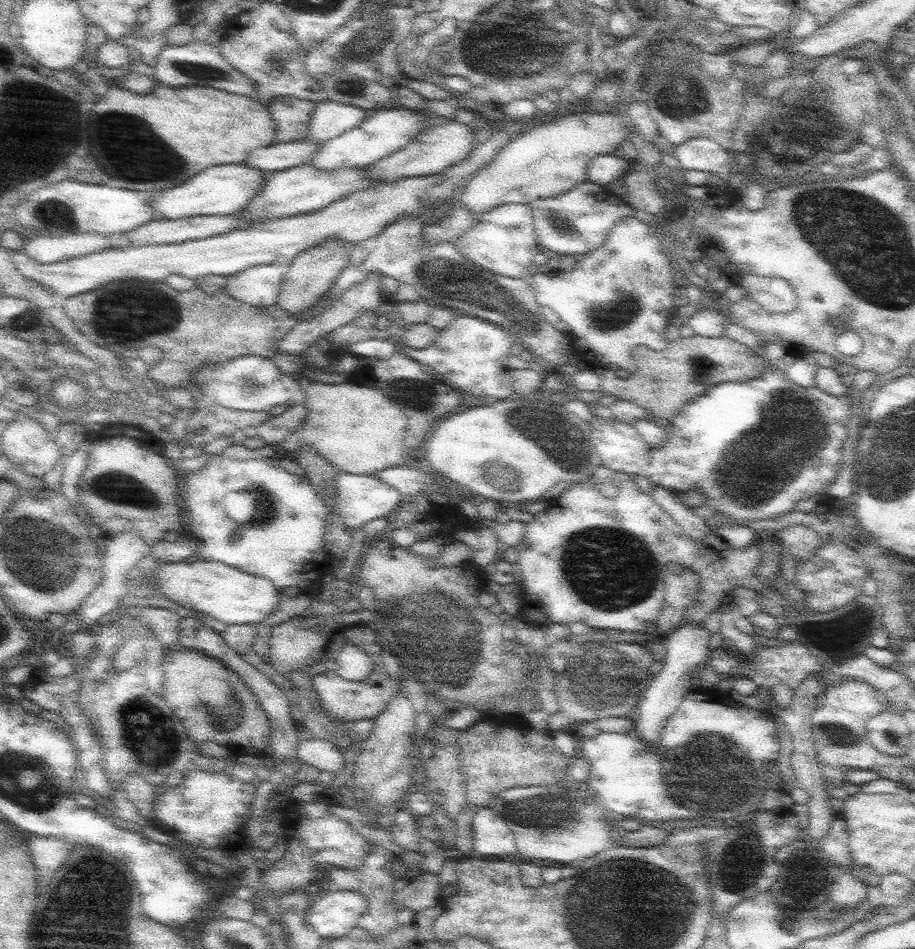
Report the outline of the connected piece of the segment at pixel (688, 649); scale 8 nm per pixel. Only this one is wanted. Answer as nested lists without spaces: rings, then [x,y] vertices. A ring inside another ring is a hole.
[[[684,623],[668,634],[666,641],[667,651],[664,661],[664,668],[660,675],[650,676],[646,684],[644,684],[642,697],[638,707],[640,716],[635,724],[637,733],[639,734],[643,744],[657,744],[660,742],[666,722],[672,716],[673,712],[680,706],[684,697],[693,689],[690,681],[692,674],[696,668],[702,667],[702,662],[710,657],[710,640],[711,632],[707,629],[706,624],[699,626],[696,624]]]

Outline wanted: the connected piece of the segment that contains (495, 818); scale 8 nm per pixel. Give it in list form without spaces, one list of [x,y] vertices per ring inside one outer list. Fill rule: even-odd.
[[[489,807],[478,810],[473,818],[473,845],[476,854],[486,858],[514,858],[517,844],[506,815]]]

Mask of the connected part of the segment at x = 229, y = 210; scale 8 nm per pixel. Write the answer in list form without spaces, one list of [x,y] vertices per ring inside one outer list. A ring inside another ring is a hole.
[[[244,163],[211,166],[196,178],[188,180],[184,186],[174,186],[172,190],[160,192],[160,195],[150,196],[149,201],[157,218],[164,219],[242,214],[252,199],[258,195],[258,190],[262,191],[267,176],[269,174]]]

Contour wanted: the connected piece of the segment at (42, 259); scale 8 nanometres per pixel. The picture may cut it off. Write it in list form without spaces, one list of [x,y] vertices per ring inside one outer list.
[[[96,231],[64,238],[42,238],[40,235],[40,240],[36,236],[27,238],[22,250],[41,265],[51,265],[108,249],[111,242],[112,235],[104,236]]]

